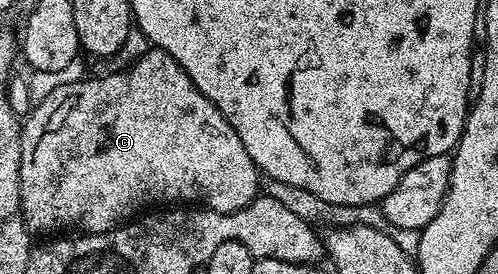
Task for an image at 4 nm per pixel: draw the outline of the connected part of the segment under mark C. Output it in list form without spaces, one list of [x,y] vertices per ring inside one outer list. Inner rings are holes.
[[[151,47],[149,51],[150,53],[147,56],[140,57],[127,72],[110,72],[107,76],[94,76],[91,80],[79,78],[70,84],[60,86],[60,90],[52,90],[52,94],[48,94],[48,98],[44,98],[44,102],[33,109],[34,113],[27,120],[25,117],[22,124],[22,153],[20,154],[20,198],[22,199],[22,217],[26,219],[27,229],[31,233],[54,232],[57,228],[78,228],[74,230],[81,230],[86,234],[91,232],[109,232],[110,229],[117,228],[123,222],[129,221],[135,214],[146,210],[141,210],[141,208],[146,208],[149,204],[162,204],[165,200],[174,200],[170,202],[197,202],[199,205],[212,209],[213,212],[235,212],[241,208],[247,208],[253,202],[254,197],[259,195],[258,180],[260,181],[260,173],[258,167],[252,162],[252,158],[248,158],[248,150],[244,150],[244,142],[240,142],[240,134],[236,134],[236,130],[232,130],[232,126],[224,118],[224,114],[220,114],[220,110],[216,110],[216,106],[197,88],[192,82],[192,78],[188,78],[188,74],[178,65],[176,58],[172,58],[166,52],[162,52],[156,47]]]

